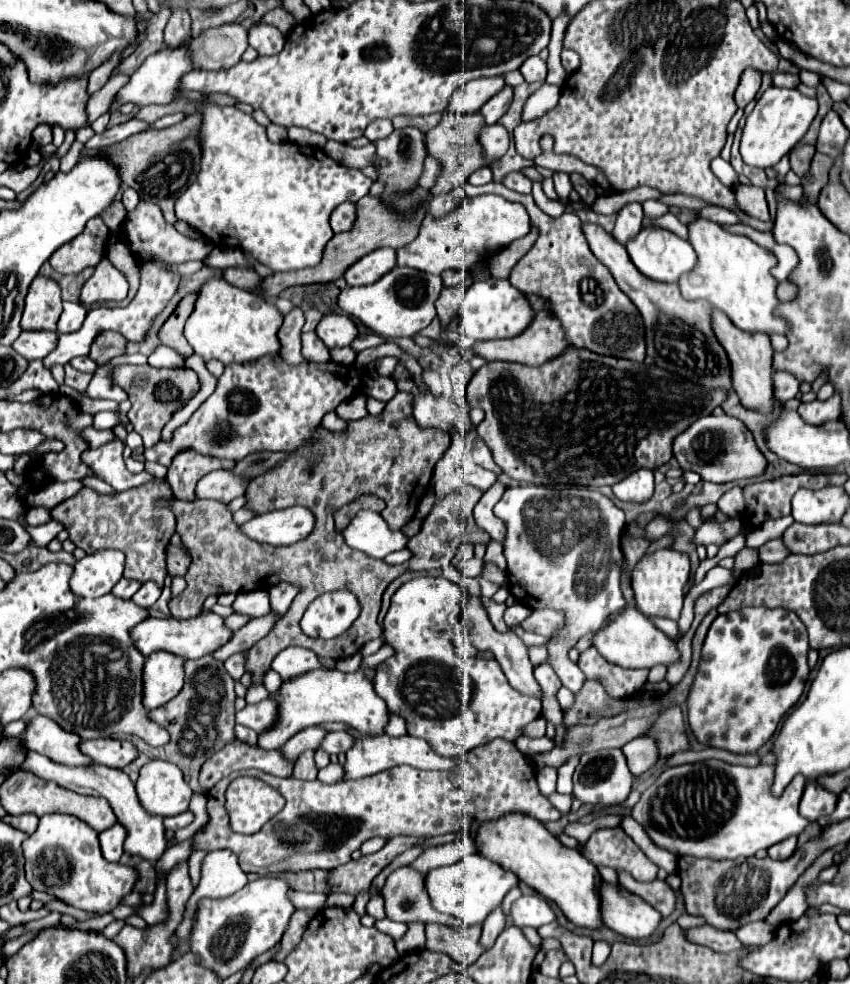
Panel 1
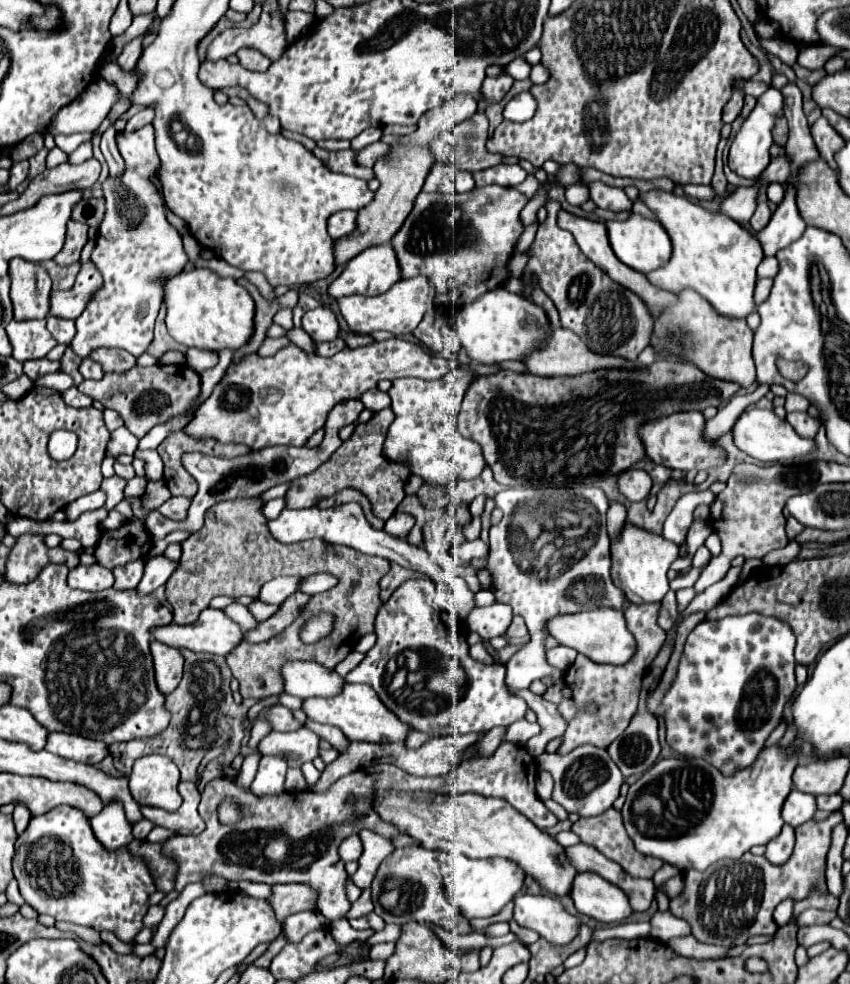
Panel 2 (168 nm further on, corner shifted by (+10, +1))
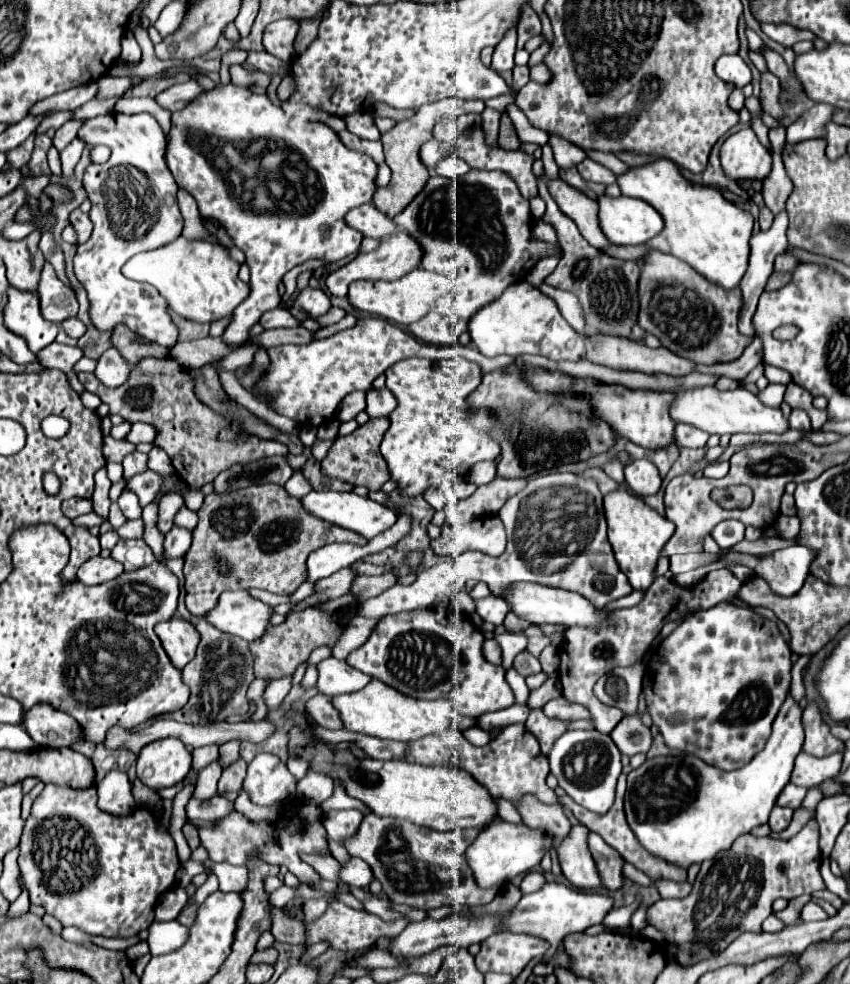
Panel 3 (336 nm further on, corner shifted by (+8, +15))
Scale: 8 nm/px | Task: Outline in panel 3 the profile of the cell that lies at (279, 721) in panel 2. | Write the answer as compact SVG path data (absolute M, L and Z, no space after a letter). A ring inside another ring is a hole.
M319 693L319 695L311 697L305 703L303 713L327 729L343 729L339 715L335 713L335 709L331 709L331 697L327 697L327 695Z

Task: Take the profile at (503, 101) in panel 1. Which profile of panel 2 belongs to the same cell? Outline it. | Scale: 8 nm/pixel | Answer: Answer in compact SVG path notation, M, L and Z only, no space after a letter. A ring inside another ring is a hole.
M503 69L501 75L497 77L485 77L483 81L483 95L491 101L491 103L499 103L503 99L503 95L511 89L513 85L513 77Z

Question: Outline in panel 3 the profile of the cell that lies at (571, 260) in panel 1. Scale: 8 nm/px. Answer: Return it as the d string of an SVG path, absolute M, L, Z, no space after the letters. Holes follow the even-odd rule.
M545 145L543 147L543 175L537 179L537 187L539 187L539 197L545 199L547 203L547 211L541 217L543 221L547 221L557 237L559 237L559 245L563 249L563 257L557 265L557 269L545 277L547 285L553 285L557 289L569 291L573 293L581 307L583 307L583 317L585 323L605 335L619 335L619 337L629 337L633 325L637 325L637 315L639 315L639 265L635 265L635 261L619 261L595 247L591 247L587 241L583 241L577 225L559 211L557 203L553 201L553 197L549 195L549 181L551 179L559 179L559 167L555 165L551 147Z

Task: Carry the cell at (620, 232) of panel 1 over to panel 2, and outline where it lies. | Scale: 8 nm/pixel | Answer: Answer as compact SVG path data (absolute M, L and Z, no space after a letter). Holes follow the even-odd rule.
M593 181L589 183L589 191L591 191L591 199L595 201L597 207L601 209L611 209L611 211L625 211L625 209L631 209L631 201L629 197L625 195L623 189L615 189L615 187L609 187L601 181Z

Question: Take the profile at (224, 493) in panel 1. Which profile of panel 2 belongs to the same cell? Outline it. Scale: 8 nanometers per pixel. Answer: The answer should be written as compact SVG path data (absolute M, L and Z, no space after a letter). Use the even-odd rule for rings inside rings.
M171 497L159 507L159 513L173 521L185 521L185 511L189 509L189 505L191 505L191 499L187 497Z

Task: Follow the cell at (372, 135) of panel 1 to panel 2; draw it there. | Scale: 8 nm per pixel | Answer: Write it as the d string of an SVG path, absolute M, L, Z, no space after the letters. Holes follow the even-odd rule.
M369 127L369 129L365 129L363 133L359 133L359 135L351 141L351 147L353 147L353 149L363 149L363 147L379 141L381 135L383 135L383 133L381 133L379 127Z

